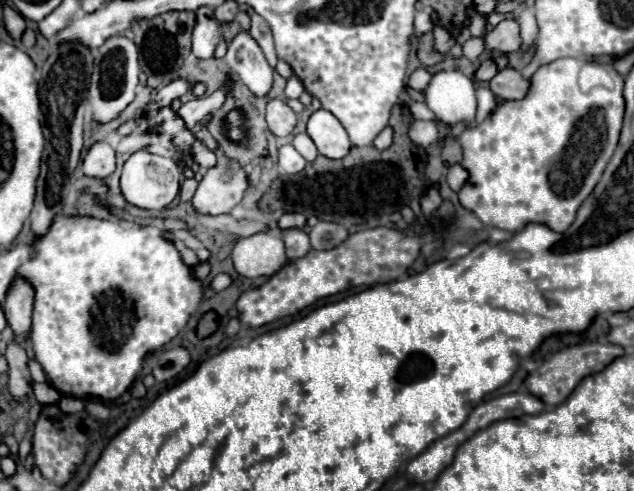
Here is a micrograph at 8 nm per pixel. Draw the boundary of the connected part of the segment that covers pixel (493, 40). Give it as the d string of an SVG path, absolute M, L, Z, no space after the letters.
M504 19L490 33L486 33L484 41L486 41L486 49L490 51L508 51L512 43L522 43L520 23L516 19Z

